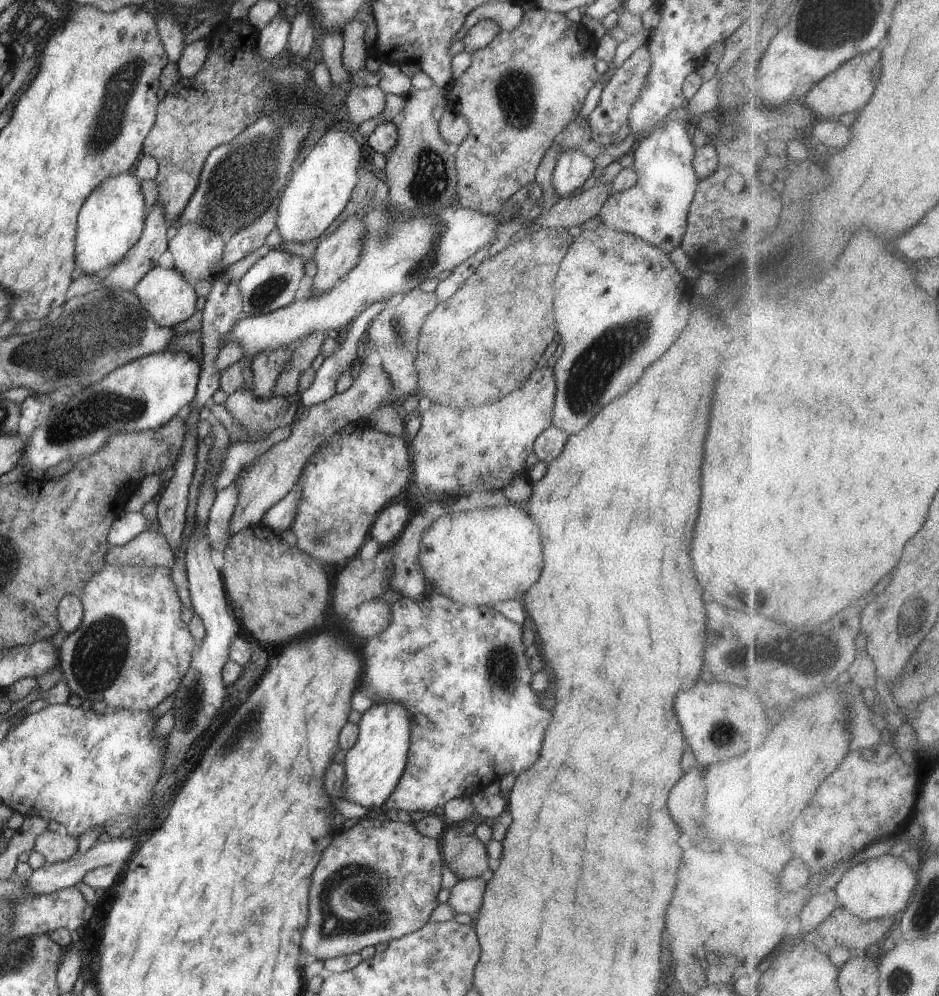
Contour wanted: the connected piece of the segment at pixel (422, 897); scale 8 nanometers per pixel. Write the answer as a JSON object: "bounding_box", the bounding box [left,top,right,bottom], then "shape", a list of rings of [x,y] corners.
{"bounding_box":[301,818,445,961],"shape":[[[376,818],[359,819],[356,825],[353,825],[350,830],[346,832],[338,833],[332,840],[332,843],[324,852],[322,852],[322,858],[320,858],[320,864],[316,866],[316,870],[312,872],[312,884],[310,884],[310,904],[308,904],[308,910],[310,910],[310,916],[308,916],[308,926],[304,930],[304,936],[302,936],[301,950],[304,950],[310,960],[326,961],[327,959],[334,959],[342,957],[343,955],[352,955],[360,953],[362,949],[366,947],[380,944],[382,942],[390,942],[393,939],[400,939],[409,933],[418,931],[422,926],[425,926],[431,921],[432,912],[439,906],[436,896],[440,892],[442,867],[445,865],[441,854],[441,844],[438,836],[425,835],[418,832],[415,828],[415,824],[393,822],[385,820],[380,822]]]}

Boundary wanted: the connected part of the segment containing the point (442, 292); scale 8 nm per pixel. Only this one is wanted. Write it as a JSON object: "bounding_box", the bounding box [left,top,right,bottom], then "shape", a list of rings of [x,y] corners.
{"bounding_box":[434,243,492,302],"shape":[[[491,243],[479,248],[476,254],[472,255],[470,259],[461,263],[456,269],[453,269],[448,278],[439,282],[434,292],[439,302],[451,298],[464,285],[464,282],[477,272],[480,264],[489,255],[488,250],[490,246],[492,246]]]}

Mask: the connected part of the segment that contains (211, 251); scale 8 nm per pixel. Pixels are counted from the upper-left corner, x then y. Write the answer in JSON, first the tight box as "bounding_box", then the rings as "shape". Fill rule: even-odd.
{"bounding_box":[167,223,226,284],"shape":[[[187,223],[171,232],[167,249],[174,257],[174,269],[194,284],[204,279],[212,280],[223,271],[221,257],[224,254],[225,242],[226,240],[219,233],[199,225]]]}

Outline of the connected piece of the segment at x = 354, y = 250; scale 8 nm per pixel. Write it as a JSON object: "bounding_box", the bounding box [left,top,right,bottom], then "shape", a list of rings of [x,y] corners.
{"bounding_box":[311,216,365,296],"shape":[[[350,216],[346,220],[340,221],[340,226],[334,226],[328,234],[326,234],[318,243],[313,245],[312,259],[316,263],[316,276],[314,276],[314,282],[312,282],[311,292],[318,296],[322,295],[334,287],[348,272],[351,272],[360,259],[363,250],[363,235],[365,232],[365,225],[358,220],[356,216]]]}

